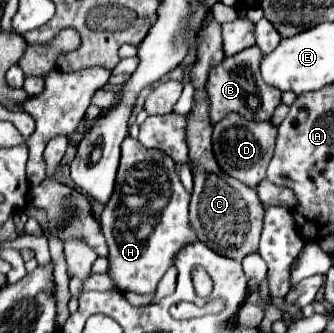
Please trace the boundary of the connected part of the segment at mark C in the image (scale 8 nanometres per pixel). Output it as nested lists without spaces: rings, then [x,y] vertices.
[[[210,20],[208,26],[200,30],[198,60],[196,60],[196,66],[192,68],[192,78],[190,78],[190,82],[196,86],[196,96],[194,96],[196,102],[188,114],[188,146],[192,150],[192,162],[194,162],[190,226],[196,230],[198,240],[204,242],[208,248],[216,250],[226,258],[242,262],[248,254],[258,252],[258,242],[264,228],[264,206],[256,198],[256,190],[224,174],[220,166],[216,166],[216,160],[212,154],[212,142],[210,142],[212,128],[208,126],[208,106],[204,106],[204,78],[208,76],[208,70],[212,66],[222,62],[222,58],[224,58],[224,48],[222,48],[220,28],[218,28],[218,22]]]

